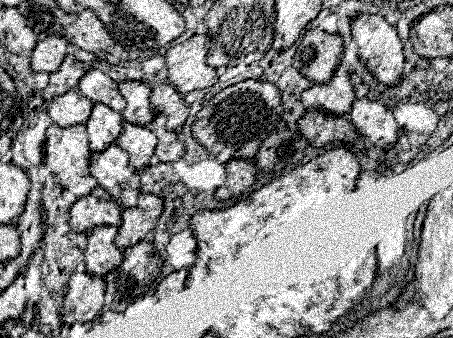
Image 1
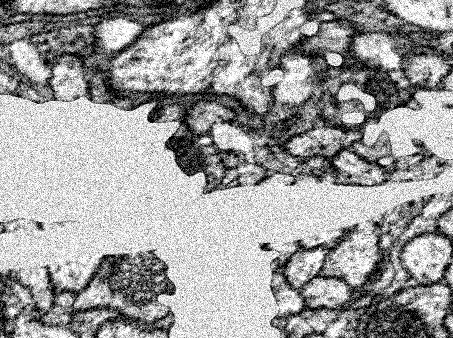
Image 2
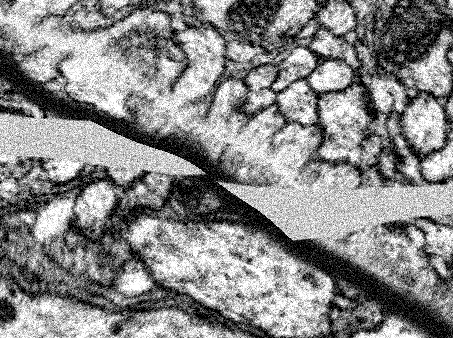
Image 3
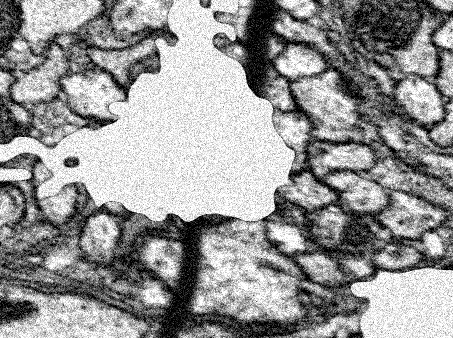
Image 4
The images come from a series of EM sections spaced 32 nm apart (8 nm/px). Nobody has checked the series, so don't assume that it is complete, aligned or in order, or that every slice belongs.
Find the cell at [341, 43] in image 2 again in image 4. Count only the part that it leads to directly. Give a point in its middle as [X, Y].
[326, 272]

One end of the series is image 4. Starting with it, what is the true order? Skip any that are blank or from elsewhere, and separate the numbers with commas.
4, 3, 1, 2

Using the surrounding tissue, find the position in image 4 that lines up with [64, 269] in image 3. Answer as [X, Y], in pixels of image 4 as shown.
[79, 280]

